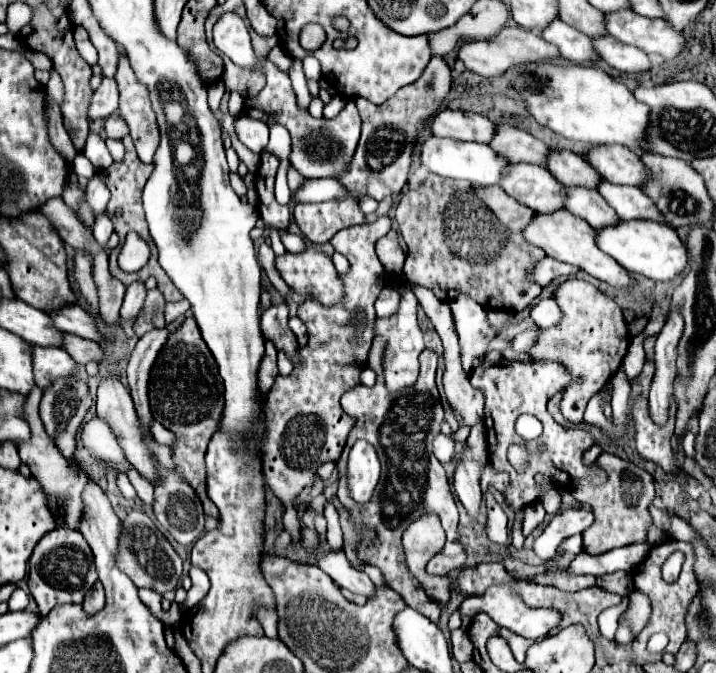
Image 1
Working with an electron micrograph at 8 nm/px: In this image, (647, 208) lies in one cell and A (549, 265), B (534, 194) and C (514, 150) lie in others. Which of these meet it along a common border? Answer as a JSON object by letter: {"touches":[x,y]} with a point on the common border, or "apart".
{"A":"apart","B":"apart","C":"apart"}

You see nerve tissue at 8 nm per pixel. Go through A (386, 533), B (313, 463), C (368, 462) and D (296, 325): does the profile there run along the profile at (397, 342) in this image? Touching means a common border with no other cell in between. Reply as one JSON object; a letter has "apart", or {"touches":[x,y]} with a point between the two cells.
{"A":{"touches":[382,366]},"B":{"touches":[373,326]},"C":"apart","D":"apart"}

